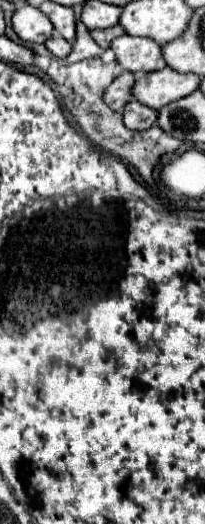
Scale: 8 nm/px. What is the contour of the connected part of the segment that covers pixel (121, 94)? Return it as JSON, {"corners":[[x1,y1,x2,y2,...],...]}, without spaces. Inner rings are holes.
{"corners":[[124,71,120,77,112,81,112,85,106,89,104,101,114,109,122,111,124,105,132,99,132,85,134,85,134,75,130,71]]}

